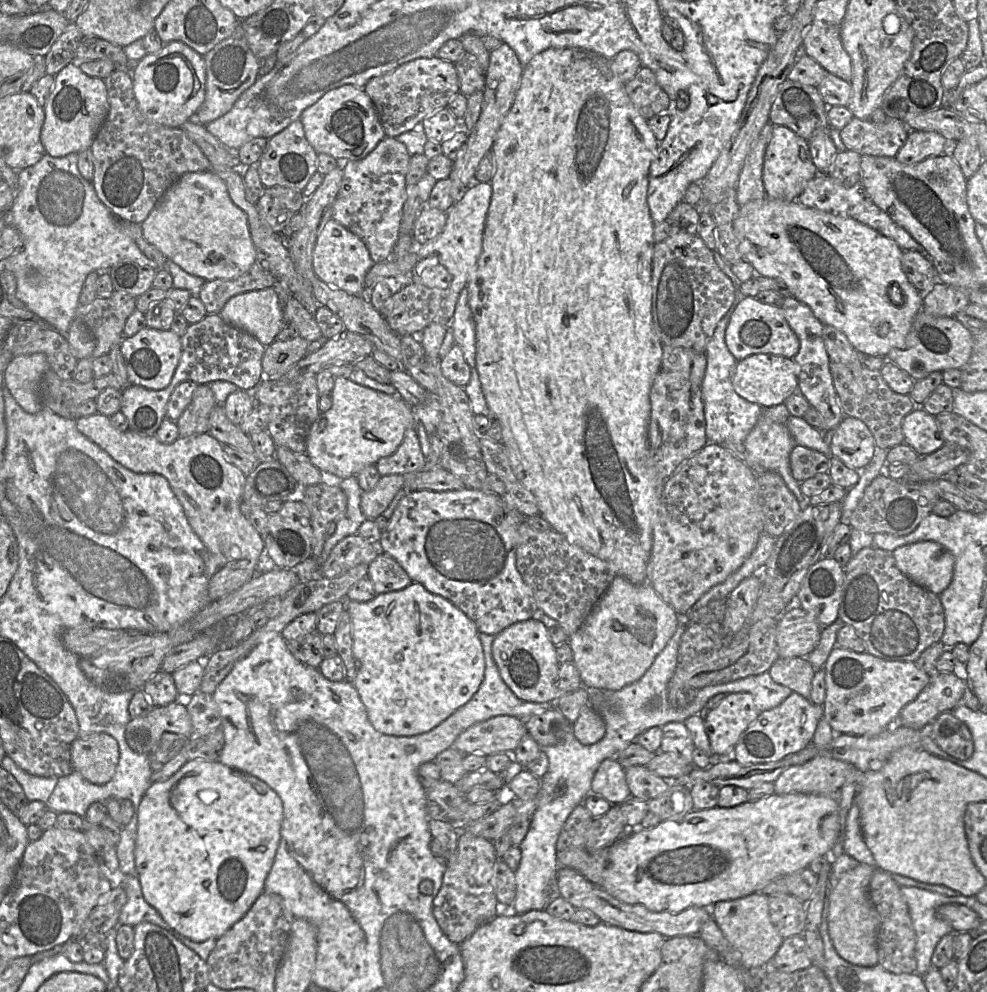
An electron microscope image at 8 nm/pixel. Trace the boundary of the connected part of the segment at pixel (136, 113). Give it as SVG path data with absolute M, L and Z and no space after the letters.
M115 70L104 79L109 102L109 113L94 138L90 150L93 155L92 184L99 200L120 220L141 224L154 209L168 188L190 172L205 172L211 164L201 149L181 128L168 128L153 123L138 108L130 72Z

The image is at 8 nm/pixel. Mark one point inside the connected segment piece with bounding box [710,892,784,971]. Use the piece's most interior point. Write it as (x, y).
(745, 922)

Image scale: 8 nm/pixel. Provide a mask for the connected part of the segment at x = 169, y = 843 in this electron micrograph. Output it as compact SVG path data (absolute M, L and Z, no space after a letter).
M195 759L187 761L175 774L165 781L155 781L144 793L138 810L137 836L135 842L135 867L144 899L154 907L162 918L179 933L195 942L220 938L251 907L264 890L264 881L273 865L281 840L283 803L278 794L264 781L220 761Z

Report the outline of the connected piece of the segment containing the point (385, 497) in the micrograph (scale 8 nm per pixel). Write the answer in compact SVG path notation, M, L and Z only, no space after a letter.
M397 474L381 476L372 490L362 492L360 509L366 520L375 520L382 515L394 496L406 487L406 478Z

